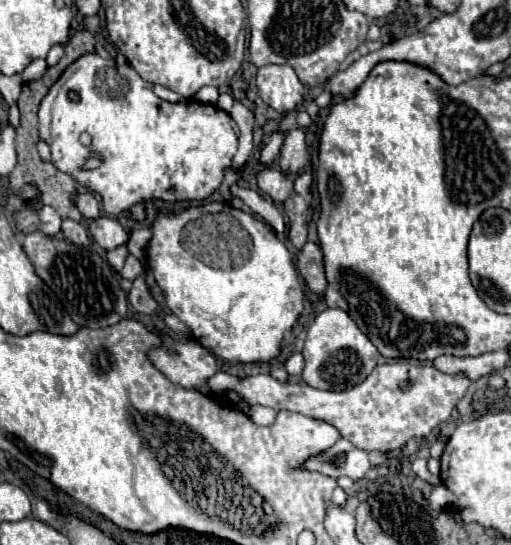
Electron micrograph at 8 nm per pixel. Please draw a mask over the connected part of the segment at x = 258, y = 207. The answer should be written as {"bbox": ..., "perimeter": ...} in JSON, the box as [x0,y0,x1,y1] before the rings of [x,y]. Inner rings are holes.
{"bbox":[230,183,285,235],"perimeter":[[[237,183],[231,186],[230,191],[234,197],[243,199],[257,215],[261,215],[261,217],[275,229],[277,235],[283,235],[283,233],[285,233],[285,221],[283,221],[283,215],[279,213],[279,209],[277,209],[271,201],[263,199],[259,193],[255,193],[255,191],[251,191],[251,189],[239,187]]]}

